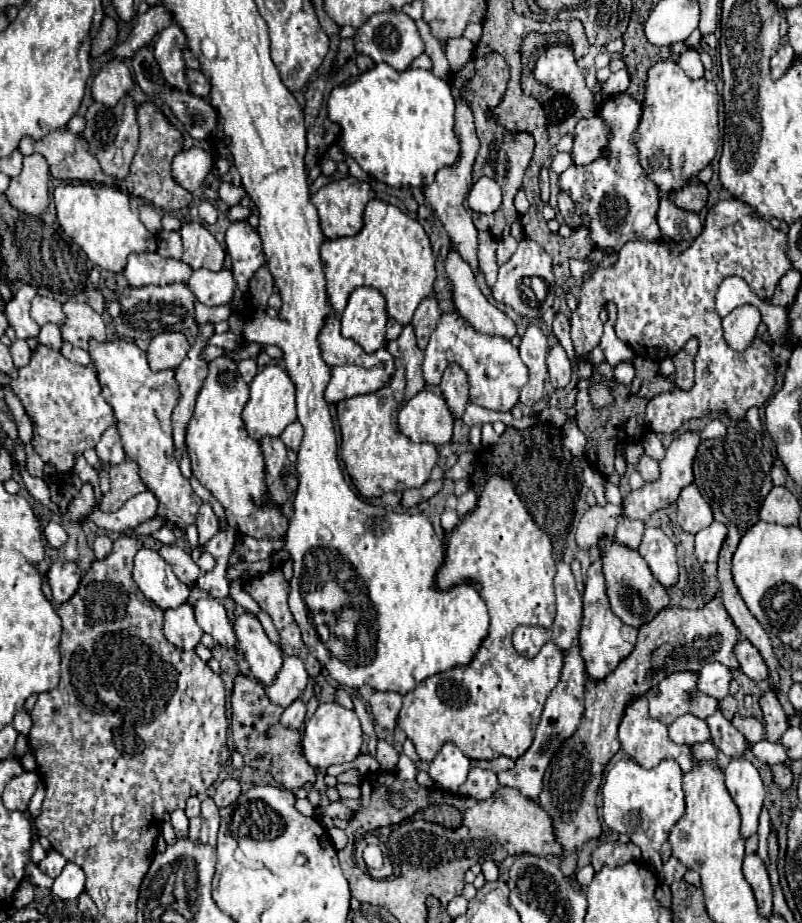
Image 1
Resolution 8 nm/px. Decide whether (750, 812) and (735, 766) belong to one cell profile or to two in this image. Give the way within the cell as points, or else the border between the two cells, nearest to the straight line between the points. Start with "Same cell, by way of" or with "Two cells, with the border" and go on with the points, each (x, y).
Same cell, by way of (754, 804), (738, 784)

